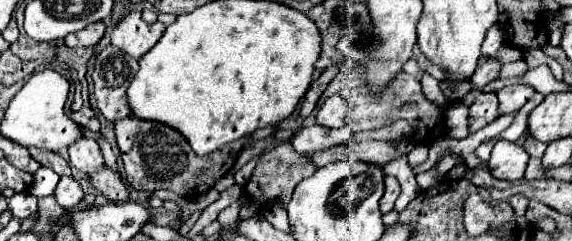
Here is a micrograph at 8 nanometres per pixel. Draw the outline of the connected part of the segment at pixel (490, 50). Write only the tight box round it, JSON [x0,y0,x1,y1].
[483,24,505,56]

